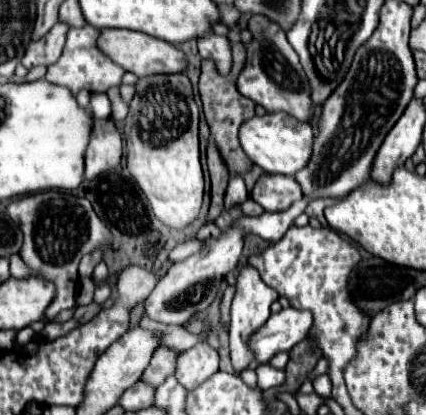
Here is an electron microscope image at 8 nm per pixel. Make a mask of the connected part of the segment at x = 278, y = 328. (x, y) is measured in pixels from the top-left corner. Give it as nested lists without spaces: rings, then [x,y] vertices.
[[[281,309],[273,313],[267,323],[251,337],[251,349],[259,363],[269,361],[277,351],[291,351],[303,341],[313,325],[313,315],[301,309]]]

